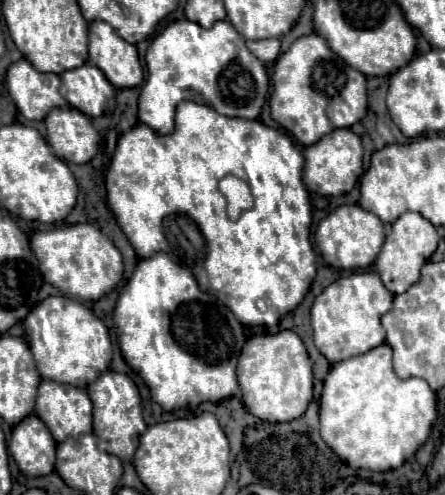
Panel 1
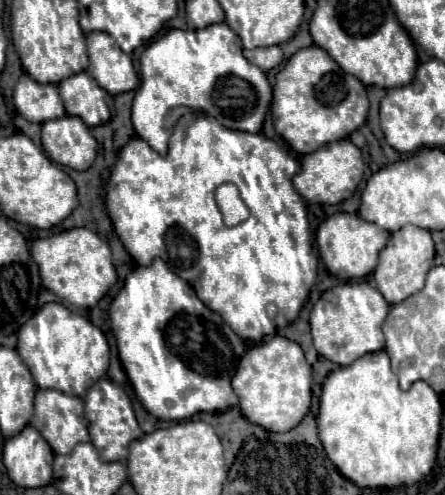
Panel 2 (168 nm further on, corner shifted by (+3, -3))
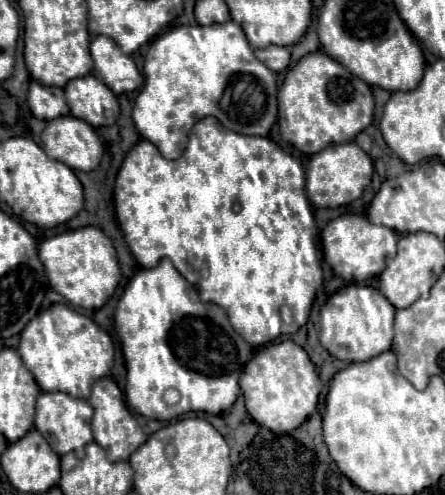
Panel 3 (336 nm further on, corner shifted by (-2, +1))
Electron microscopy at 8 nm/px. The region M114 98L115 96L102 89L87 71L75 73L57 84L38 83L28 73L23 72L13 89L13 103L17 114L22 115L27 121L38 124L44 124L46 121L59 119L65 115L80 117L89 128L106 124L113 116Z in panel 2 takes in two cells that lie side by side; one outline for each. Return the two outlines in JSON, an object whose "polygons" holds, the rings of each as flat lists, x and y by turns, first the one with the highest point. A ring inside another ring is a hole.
{"polygons":[[[82,71,57,83,67,115,80,117,89,128,109,122,115,96,107,93,94,77]],[[26,72,15,82,13,103,17,114,32,123,44,124,67,115,57,84,38,83]]]}

